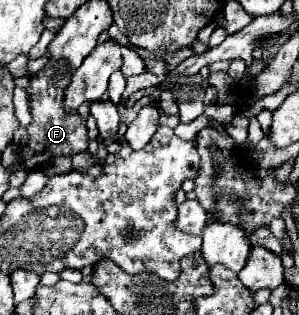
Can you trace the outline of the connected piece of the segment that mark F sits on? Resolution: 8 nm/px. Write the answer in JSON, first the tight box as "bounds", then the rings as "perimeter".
{"bounds":[16,69,88,169],"perimeter":[[[58,69],[40,71],[40,73],[32,75],[32,79],[30,79],[28,95],[30,95],[30,113],[32,113],[34,121],[28,125],[30,143],[20,149],[16,167],[36,169],[36,167],[42,167],[52,157],[74,155],[74,153],[84,151],[88,147],[88,129],[86,129],[86,123],[80,119],[80,115],[76,111],[68,113],[64,109],[64,103],[62,103],[64,89],[70,83],[70,75],[64,73],[62,77],[56,77],[56,73],[58,73]]]}

